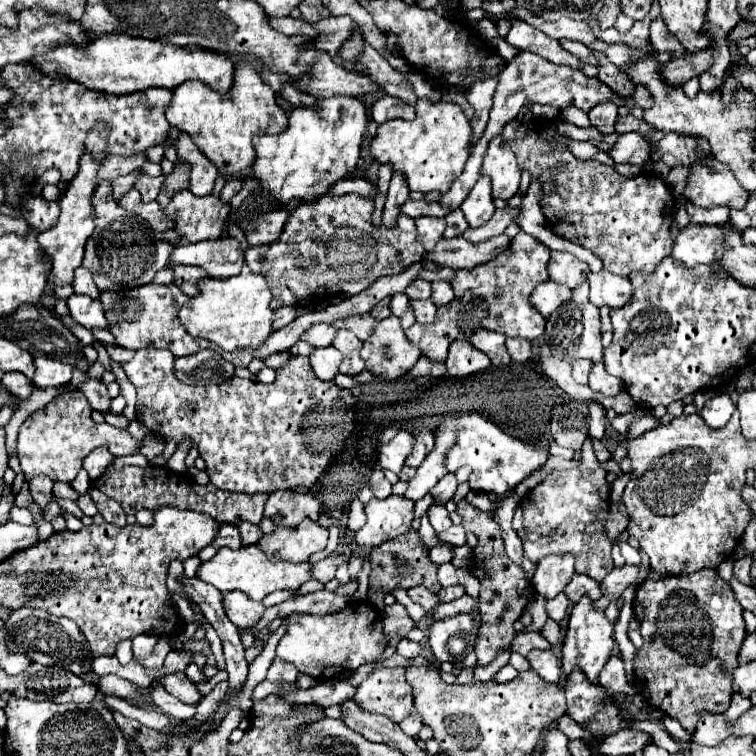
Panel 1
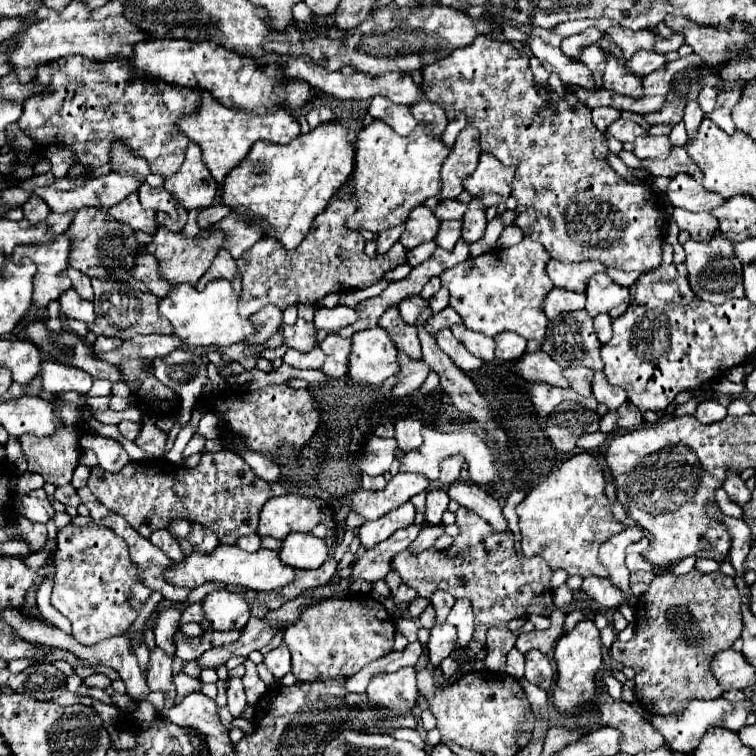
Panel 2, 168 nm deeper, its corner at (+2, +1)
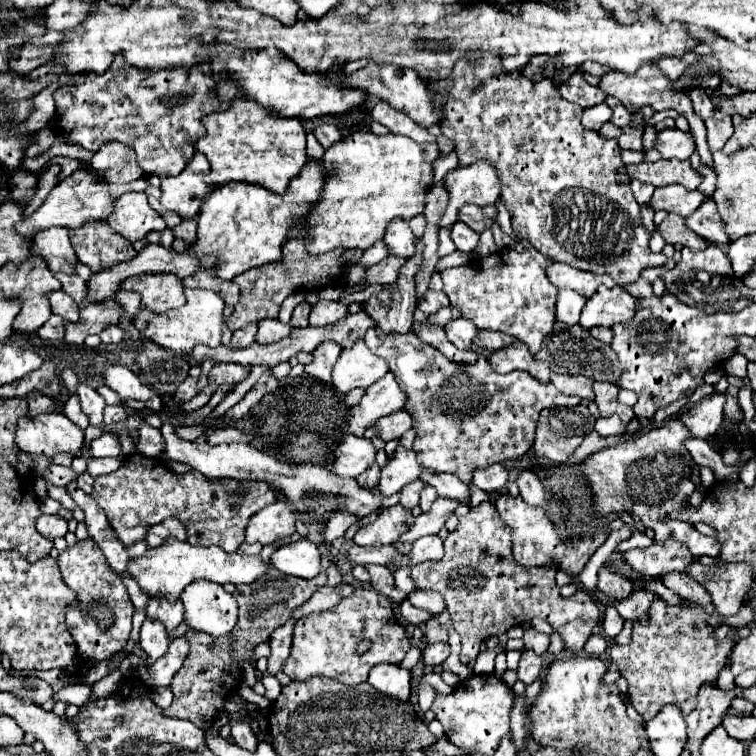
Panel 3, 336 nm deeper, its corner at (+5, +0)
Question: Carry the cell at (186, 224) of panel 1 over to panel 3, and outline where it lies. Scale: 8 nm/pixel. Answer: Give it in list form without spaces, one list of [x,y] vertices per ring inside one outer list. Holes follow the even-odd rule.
[[[146,274],[126,278],[122,290],[138,292],[142,296],[142,308],[162,314],[172,308],[180,308],[186,302],[184,284],[174,274]]]

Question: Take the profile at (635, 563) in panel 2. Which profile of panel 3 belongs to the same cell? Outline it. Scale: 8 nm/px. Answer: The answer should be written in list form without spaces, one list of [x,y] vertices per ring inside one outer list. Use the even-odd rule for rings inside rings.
[[[694,562],[686,569],[685,573],[712,594],[716,612],[722,618],[738,614],[738,610],[744,602],[744,594],[752,586],[752,568],[748,564],[708,566]]]

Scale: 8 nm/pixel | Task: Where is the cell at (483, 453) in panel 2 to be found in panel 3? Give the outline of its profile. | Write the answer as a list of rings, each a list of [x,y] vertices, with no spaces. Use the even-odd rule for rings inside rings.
[[[398,446],[392,454],[388,456],[386,466],[380,470],[378,478],[378,490],[382,490],[384,496],[392,496],[400,492],[406,484],[414,482],[420,478],[422,466],[418,464],[416,452],[414,450],[404,450],[404,446]]]

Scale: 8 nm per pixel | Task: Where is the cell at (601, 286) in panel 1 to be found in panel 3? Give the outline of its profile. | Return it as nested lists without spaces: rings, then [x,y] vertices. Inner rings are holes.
[[[600,286],[598,292],[586,302],[580,316],[580,324],[582,328],[590,330],[594,326],[612,328],[614,324],[628,322],[636,314],[636,302],[638,300],[622,286]]]

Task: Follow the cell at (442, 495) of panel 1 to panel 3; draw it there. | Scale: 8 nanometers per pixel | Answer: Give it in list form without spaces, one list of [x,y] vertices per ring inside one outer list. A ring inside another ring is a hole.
[[[376,326],[370,328],[364,336],[364,342],[374,354],[386,358],[390,372],[396,376],[400,390],[406,394],[406,410],[412,416],[412,428],[416,430],[414,452],[418,454],[418,462],[424,468],[436,472],[450,472],[458,476],[462,482],[472,482],[472,472],[480,466],[490,466],[494,462],[508,462],[524,456],[534,440],[534,430],[538,416],[544,408],[552,406],[576,406],[580,398],[564,396],[550,382],[542,384],[526,372],[514,370],[510,374],[498,374],[492,370],[490,362],[480,356],[474,364],[458,364],[448,360],[440,350],[422,342],[414,332],[408,334],[384,334]]]

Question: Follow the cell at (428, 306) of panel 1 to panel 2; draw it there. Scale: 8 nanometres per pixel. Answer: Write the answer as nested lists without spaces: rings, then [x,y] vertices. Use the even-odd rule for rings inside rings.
[[[413,295],[413,297],[403,299],[397,307],[399,307],[399,311],[401,311],[401,317],[403,317],[409,325],[415,325],[417,319],[419,319],[419,315],[427,309],[427,301],[423,301],[421,297]]]

